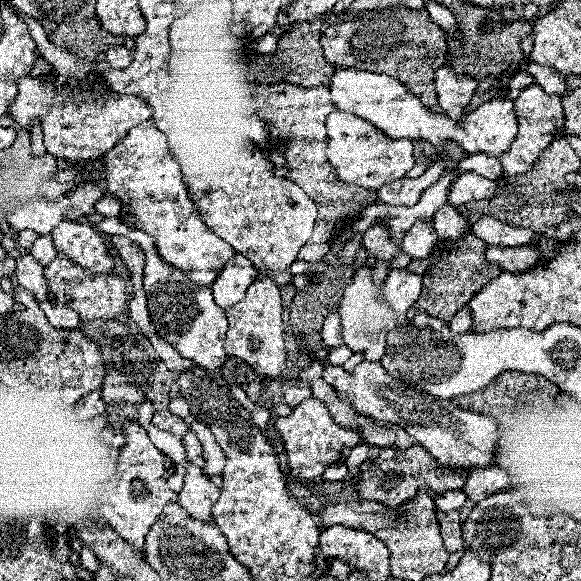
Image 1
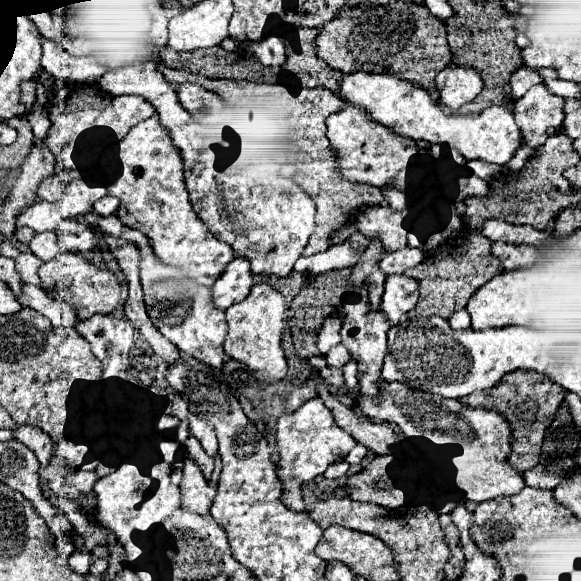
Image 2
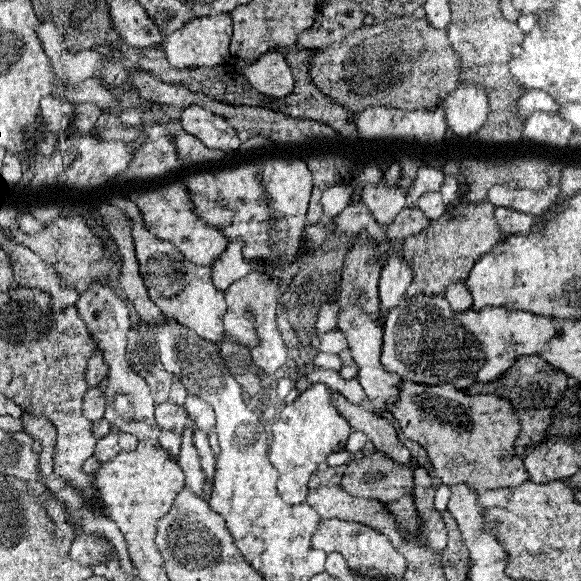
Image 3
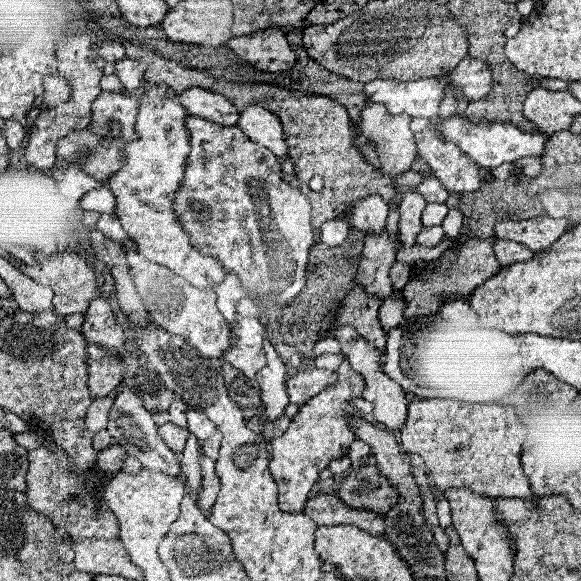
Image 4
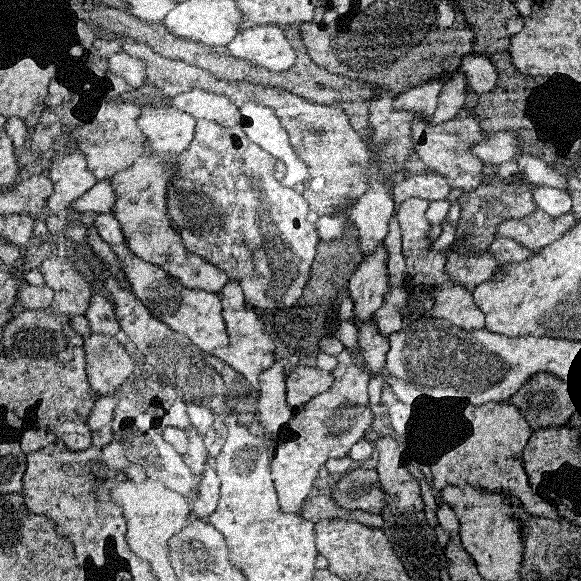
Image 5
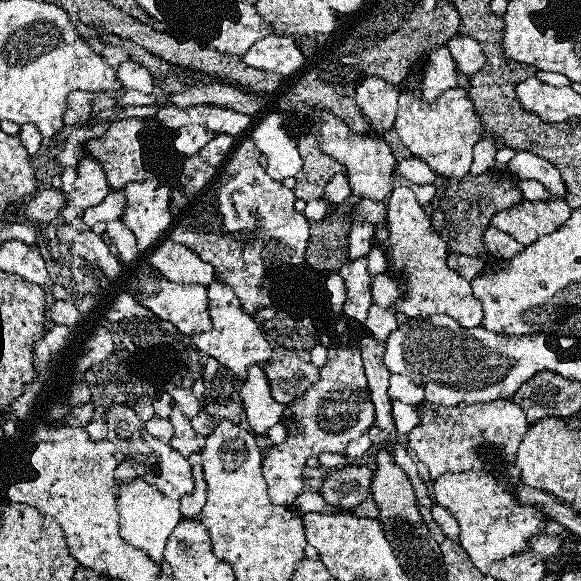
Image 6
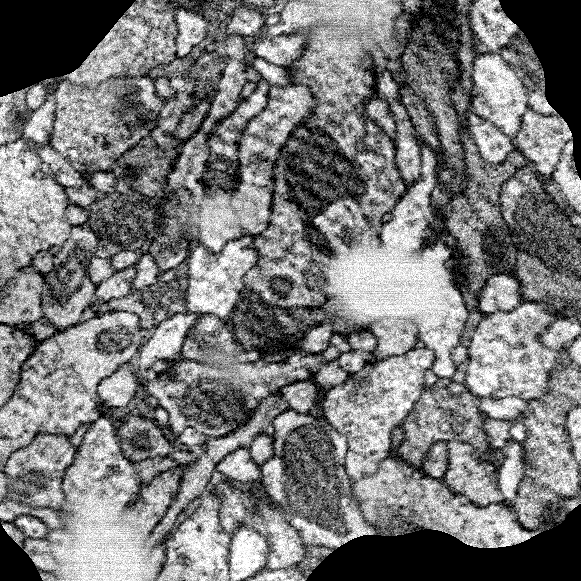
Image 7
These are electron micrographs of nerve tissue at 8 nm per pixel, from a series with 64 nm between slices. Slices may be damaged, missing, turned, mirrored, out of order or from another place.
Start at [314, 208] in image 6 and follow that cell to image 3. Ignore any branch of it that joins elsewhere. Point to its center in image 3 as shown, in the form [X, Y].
[335, 200]

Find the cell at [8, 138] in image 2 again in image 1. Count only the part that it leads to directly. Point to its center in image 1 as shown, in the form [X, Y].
[1, 139]

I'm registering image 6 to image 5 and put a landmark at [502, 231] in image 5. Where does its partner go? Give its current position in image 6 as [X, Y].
[494, 224]

